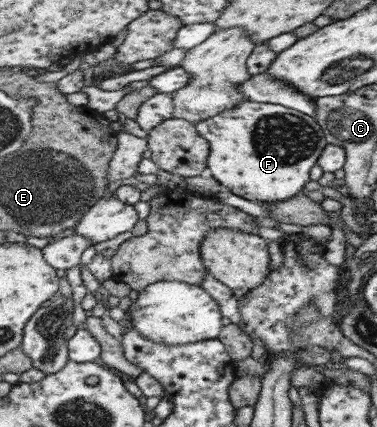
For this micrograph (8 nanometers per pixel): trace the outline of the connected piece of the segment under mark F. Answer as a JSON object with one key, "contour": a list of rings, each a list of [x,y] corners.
{"contour":[[[247,101],[234,109],[193,123],[208,144],[206,167],[222,189],[250,202],[271,204],[291,199],[309,183],[309,171],[326,147],[314,118],[275,104]]]}

